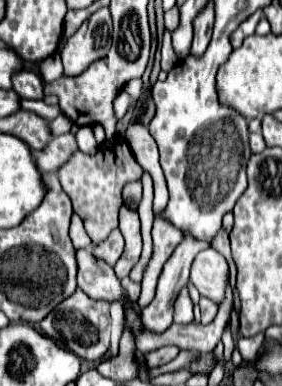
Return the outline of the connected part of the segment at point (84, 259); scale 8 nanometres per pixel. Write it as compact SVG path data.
M75 249L75 259L77 259L77 287L81 287L89 297L115 301L127 295L119 279L115 277L113 267L97 259L89 249Z

